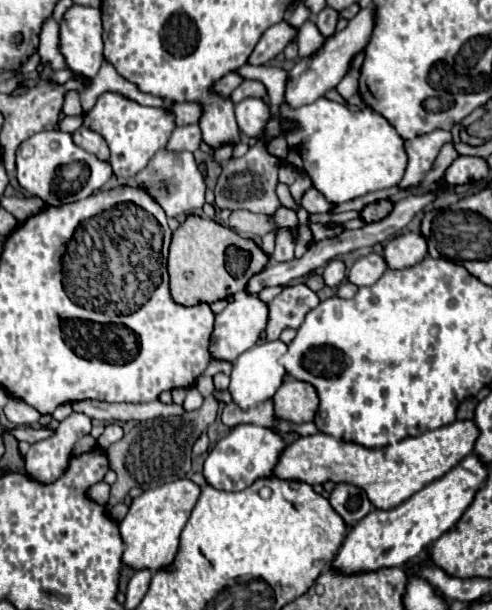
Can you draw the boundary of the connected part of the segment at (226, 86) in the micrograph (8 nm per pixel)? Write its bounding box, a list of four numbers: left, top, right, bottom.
[216,73,244,95]

